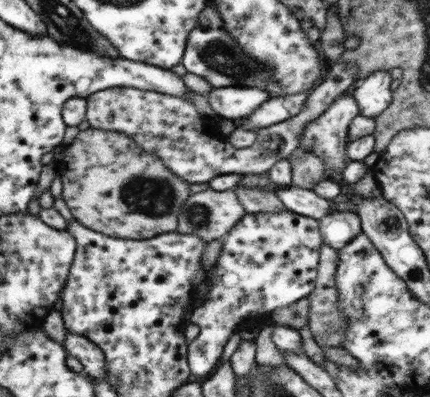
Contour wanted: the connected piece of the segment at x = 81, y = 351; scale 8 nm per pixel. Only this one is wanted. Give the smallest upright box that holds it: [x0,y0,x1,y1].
[65,330,108,380]

